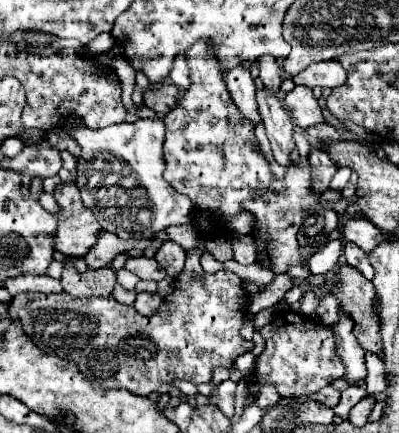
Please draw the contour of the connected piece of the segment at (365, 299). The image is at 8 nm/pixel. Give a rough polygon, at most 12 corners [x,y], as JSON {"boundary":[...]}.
{"boundary":[[343,265],[331,291],[365,351],[381,355],[373,283]]}

